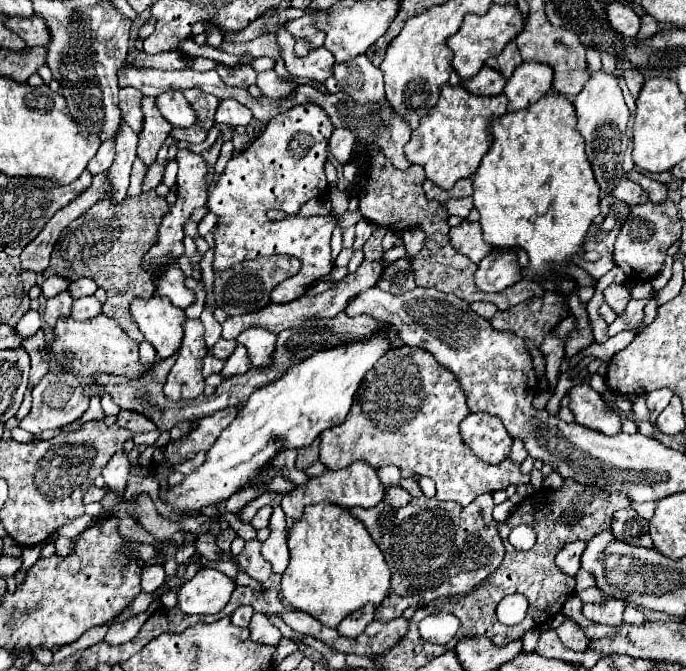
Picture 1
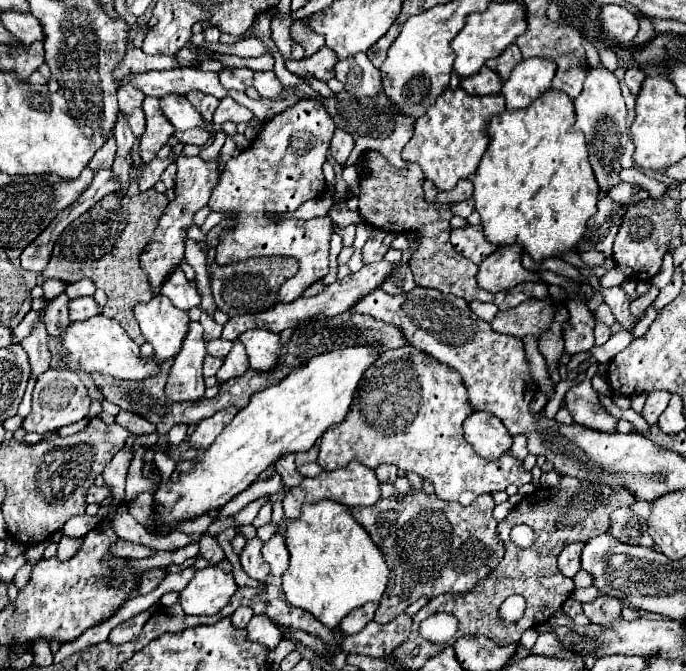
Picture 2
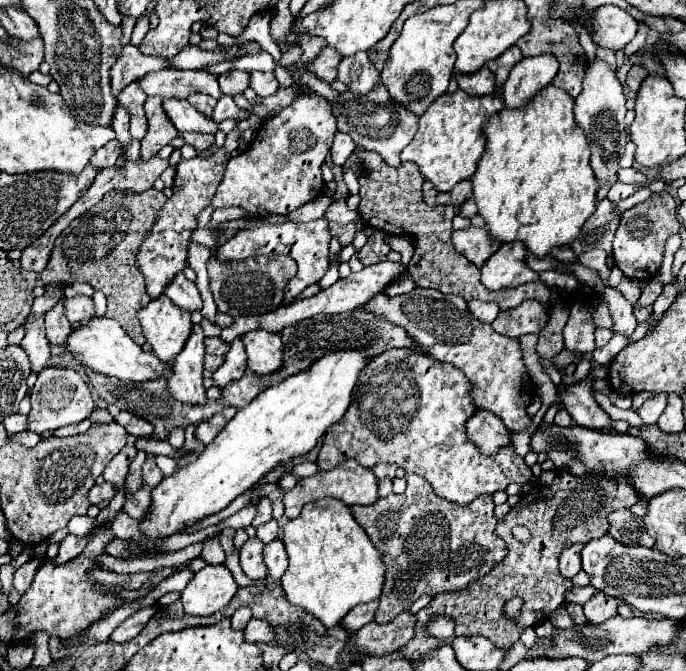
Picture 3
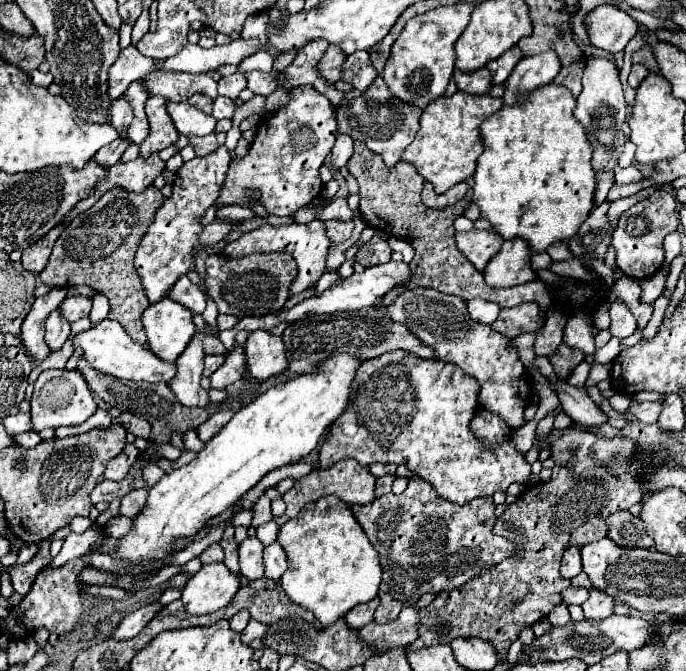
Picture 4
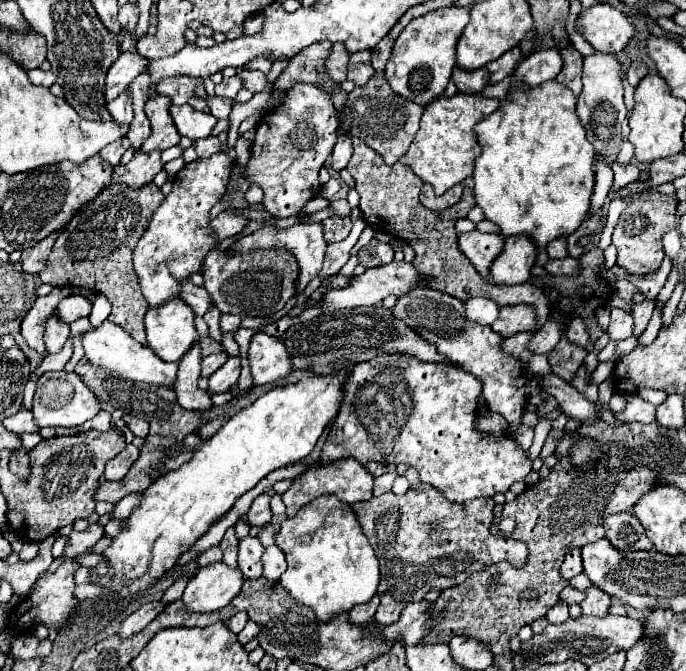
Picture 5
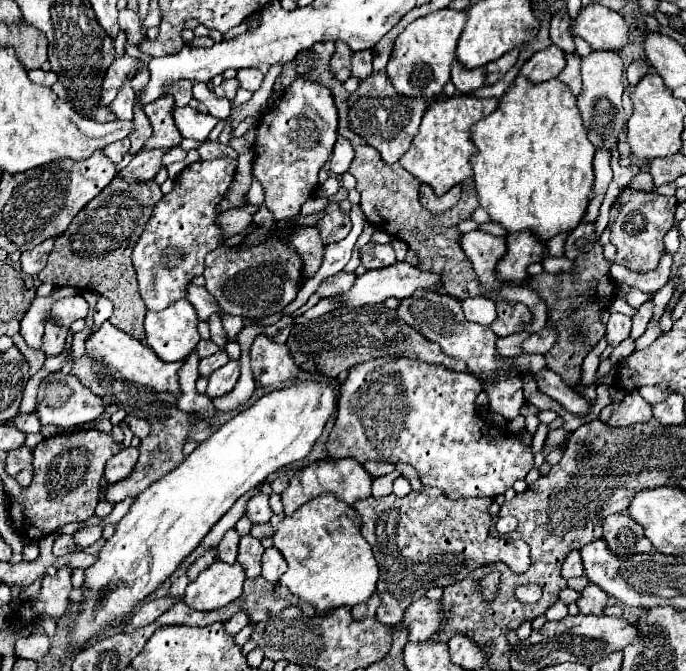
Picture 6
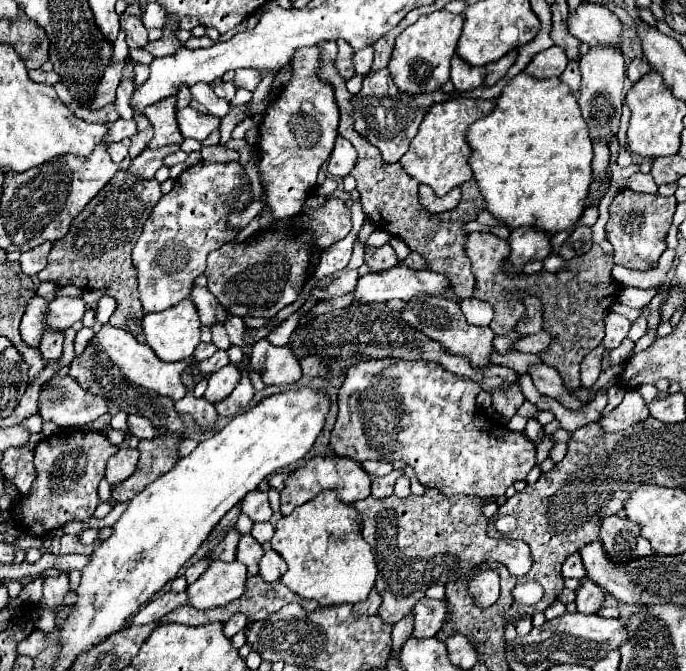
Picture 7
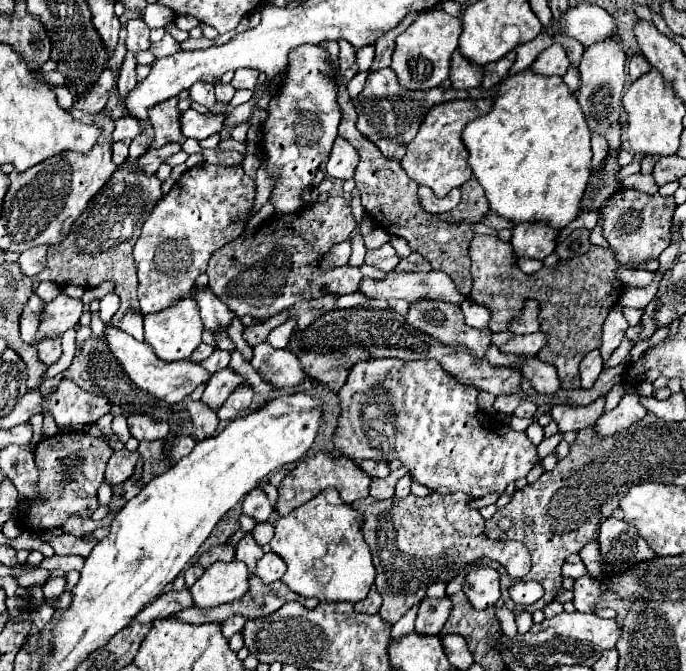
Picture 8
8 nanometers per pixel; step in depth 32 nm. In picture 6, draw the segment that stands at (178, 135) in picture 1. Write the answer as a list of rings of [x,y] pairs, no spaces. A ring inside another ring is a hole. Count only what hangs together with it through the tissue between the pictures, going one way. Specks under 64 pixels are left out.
[[[204,140],[200,142],[198,146],[198,154],[202,160],[210,160],[210,158],[216,158],[216,156],[228,156],[228,158],[236,158],[236,152],[234,148],[226,146],[226,144],[220,144],[218,140]]]

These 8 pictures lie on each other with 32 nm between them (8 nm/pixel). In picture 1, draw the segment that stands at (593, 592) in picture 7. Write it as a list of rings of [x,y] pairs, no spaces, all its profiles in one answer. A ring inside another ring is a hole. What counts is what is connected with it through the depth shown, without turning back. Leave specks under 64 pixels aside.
[[[608,600],[604,604],[584,604],[584,616],[592,622],[598,624],[620,624],[624,610],[626,610],[626,602],[624,600]]]

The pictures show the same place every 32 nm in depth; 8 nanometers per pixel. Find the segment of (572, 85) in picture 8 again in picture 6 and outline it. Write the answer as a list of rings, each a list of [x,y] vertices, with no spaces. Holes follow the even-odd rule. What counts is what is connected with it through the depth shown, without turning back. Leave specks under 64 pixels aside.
[[[574,52],[574,54],[566,54],[566,66],[564,70],[560,72],[560,82],[564,82],[574,96],[580,94],[582,90],[582,80],[580,80],[580,56]]]

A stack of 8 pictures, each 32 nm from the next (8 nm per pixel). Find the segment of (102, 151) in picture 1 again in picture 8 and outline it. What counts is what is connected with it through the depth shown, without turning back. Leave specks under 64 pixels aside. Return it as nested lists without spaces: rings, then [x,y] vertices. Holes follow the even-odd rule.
[[[120,140],[120,142],[112,144],[112,160],[114,160],[114,164],[120,166],[128,158],[128,146],[130,146],[130,140]]]

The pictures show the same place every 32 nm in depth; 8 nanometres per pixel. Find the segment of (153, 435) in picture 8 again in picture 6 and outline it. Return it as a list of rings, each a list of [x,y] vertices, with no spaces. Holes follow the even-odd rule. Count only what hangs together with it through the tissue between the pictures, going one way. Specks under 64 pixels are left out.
[[[126,416],[126,418],[124,418],[124,422],[126,422],[126,426],[132,430],[132,434],[134,434],[134,436],[138,436],[138,438],[146,438],[146,436],[150,434],[150,424],[148,424],[146,420],[142,420],[142,418]]]

